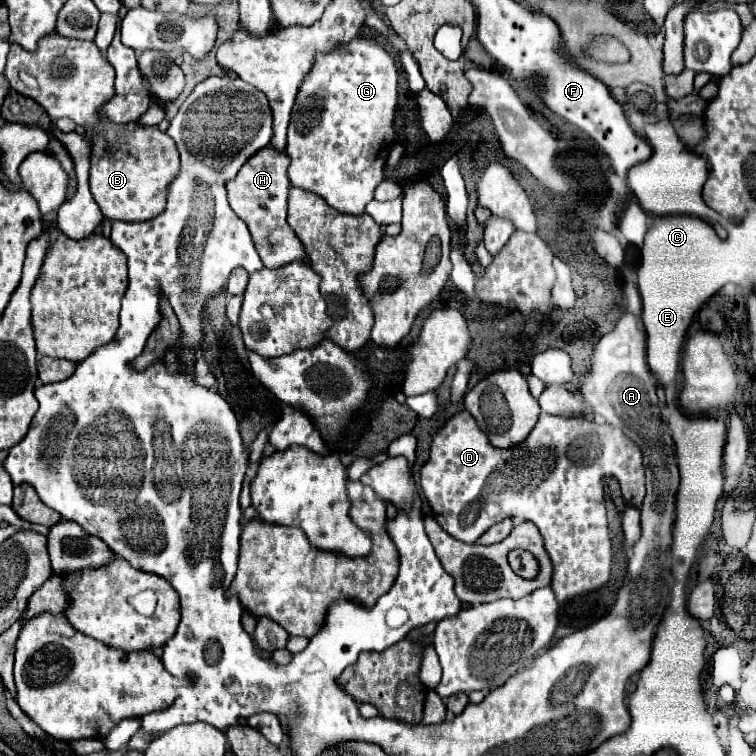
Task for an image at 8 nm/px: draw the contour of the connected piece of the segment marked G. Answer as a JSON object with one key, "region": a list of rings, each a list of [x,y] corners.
{"region":[[[356,37],[346,49],[336,49],[334,53],[318,57],[310,77],[306,77],[296,105],[292,109],[292,121],[288,127],[286,153],[290,158],[288,177],[294,187],[316,193],[330,207],[362,215],[364,207],[374,199],[376,185],[384,179],[384,163],[396,141],[394,113],[396,113],[396,93],[398,93],[398,69],[394,59],[370,39]]]}

